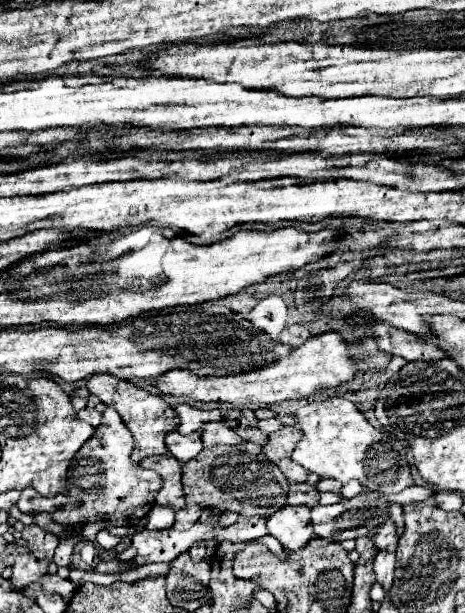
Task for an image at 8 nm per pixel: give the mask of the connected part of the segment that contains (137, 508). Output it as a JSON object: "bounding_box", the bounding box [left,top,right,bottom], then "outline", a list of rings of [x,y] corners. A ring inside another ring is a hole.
{"bounding_box":[17,408,161,526],"outline":[[[107,408],[103,412],[103,420],[99,428],[95,430],[93,438],[89,438],[81,450],[75,454],[73,466],[81,468],[81,474],[93,474],[93,478],[101,480],[101,490],[97,486],[83,490],[75,488],[69,494],[59,494],[55,498],[43,498],[39,492],[33,488],[25,488],[21,492],[17,508],[25,514],[39,514],[47,512],[53,516],[53,522],[61,526],[77,526],[77,524],[89,524],[89,522],[101,522],[109,520],[111,526],[129,526],[129,520],[141,520],[147,516],[147,512],[153,508],[155,496],[161,490],[161,476],[153,470],[143,470],[137,462],[131,460],[133,452],[133,436],[123,424],[121,416],[113,410]]]}

